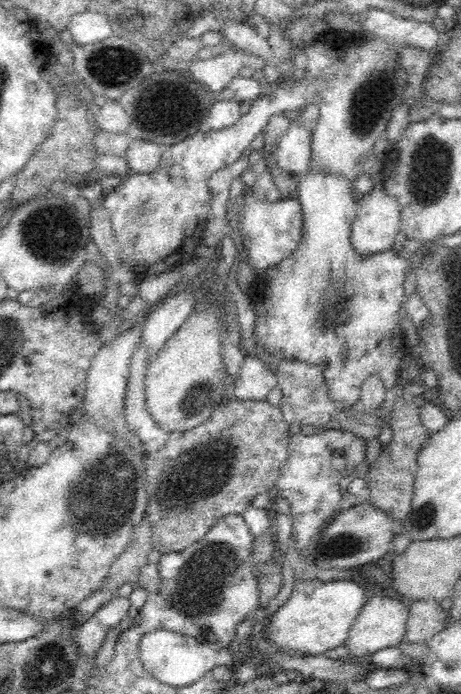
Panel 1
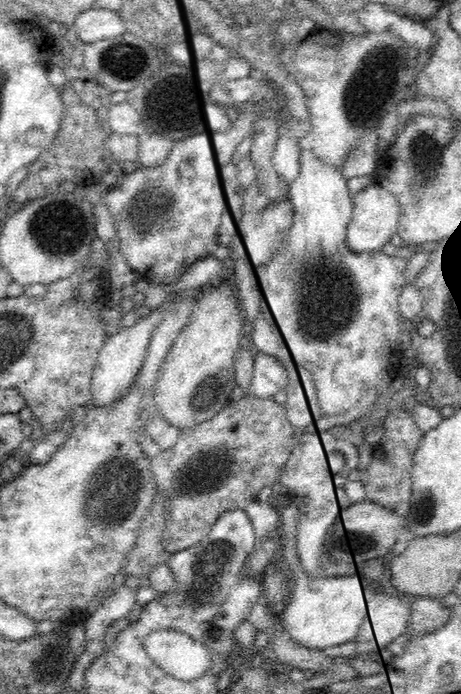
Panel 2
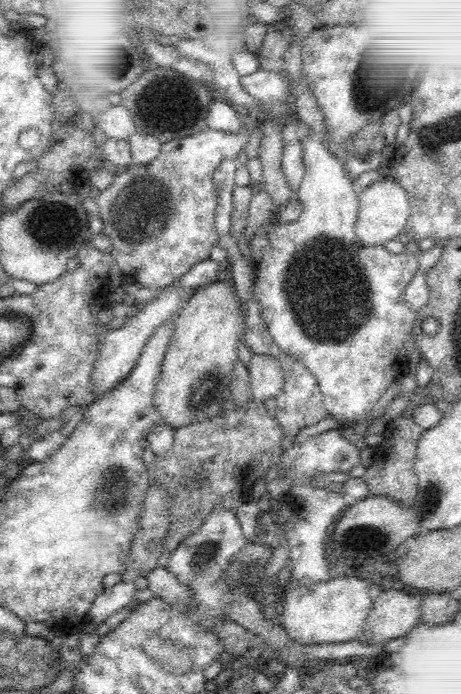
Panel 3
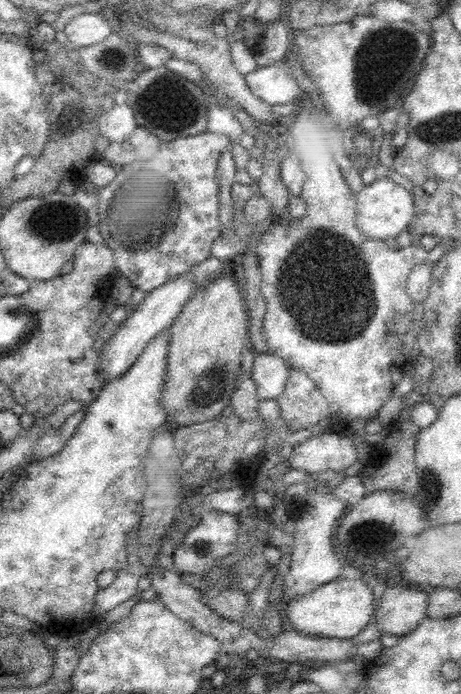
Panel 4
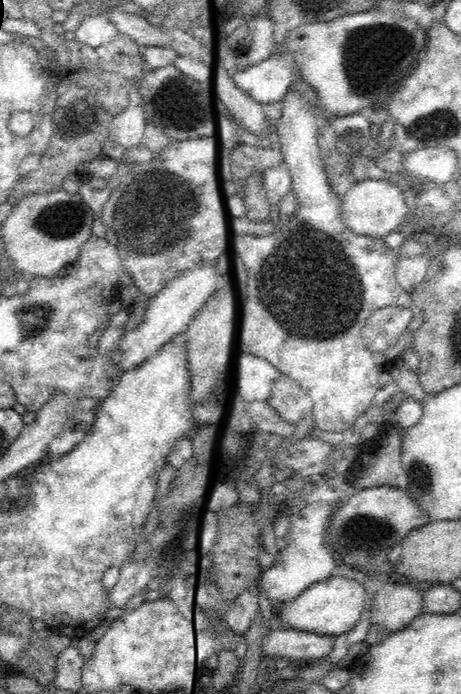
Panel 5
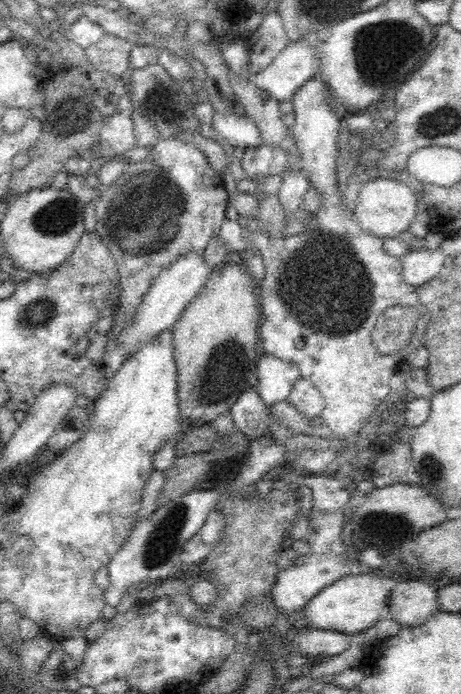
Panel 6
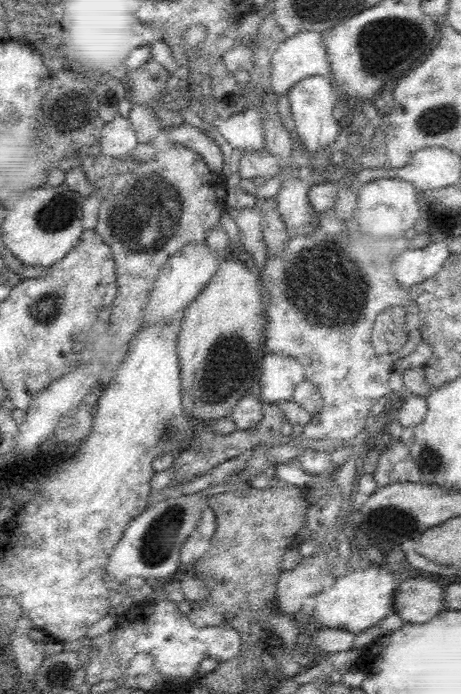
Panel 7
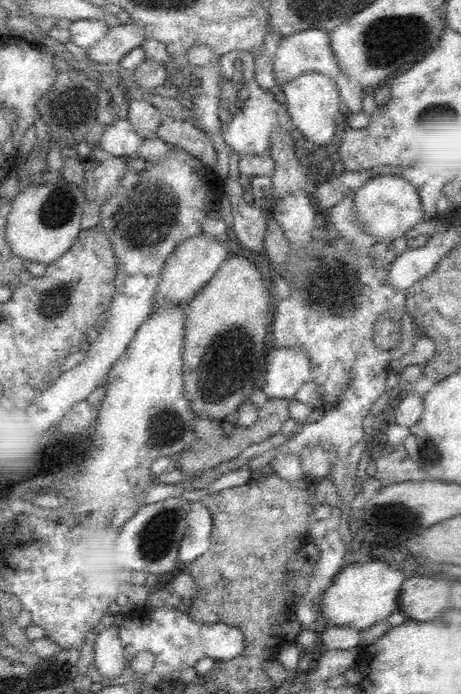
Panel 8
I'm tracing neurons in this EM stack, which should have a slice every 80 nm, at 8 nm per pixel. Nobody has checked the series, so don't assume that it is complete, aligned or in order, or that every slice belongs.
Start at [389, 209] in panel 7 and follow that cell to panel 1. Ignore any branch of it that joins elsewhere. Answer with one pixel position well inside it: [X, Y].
[377, 224]

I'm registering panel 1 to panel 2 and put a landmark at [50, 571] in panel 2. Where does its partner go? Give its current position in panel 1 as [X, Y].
[47, 572]

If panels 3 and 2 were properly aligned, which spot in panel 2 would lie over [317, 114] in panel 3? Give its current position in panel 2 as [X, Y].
[310, 116]

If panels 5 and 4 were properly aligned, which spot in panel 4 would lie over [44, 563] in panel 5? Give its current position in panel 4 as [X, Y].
[36, 563]

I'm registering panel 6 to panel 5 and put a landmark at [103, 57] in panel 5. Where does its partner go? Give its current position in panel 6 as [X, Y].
[92, 57]

